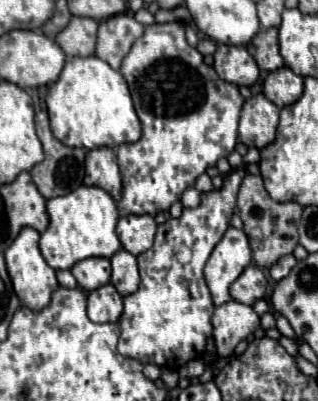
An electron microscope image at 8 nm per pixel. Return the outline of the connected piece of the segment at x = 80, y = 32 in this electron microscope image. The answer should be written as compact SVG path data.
M73 17L69 25L57 35L59 47L67 57L75 55L93 55L97 43L99 23L89 17Z

